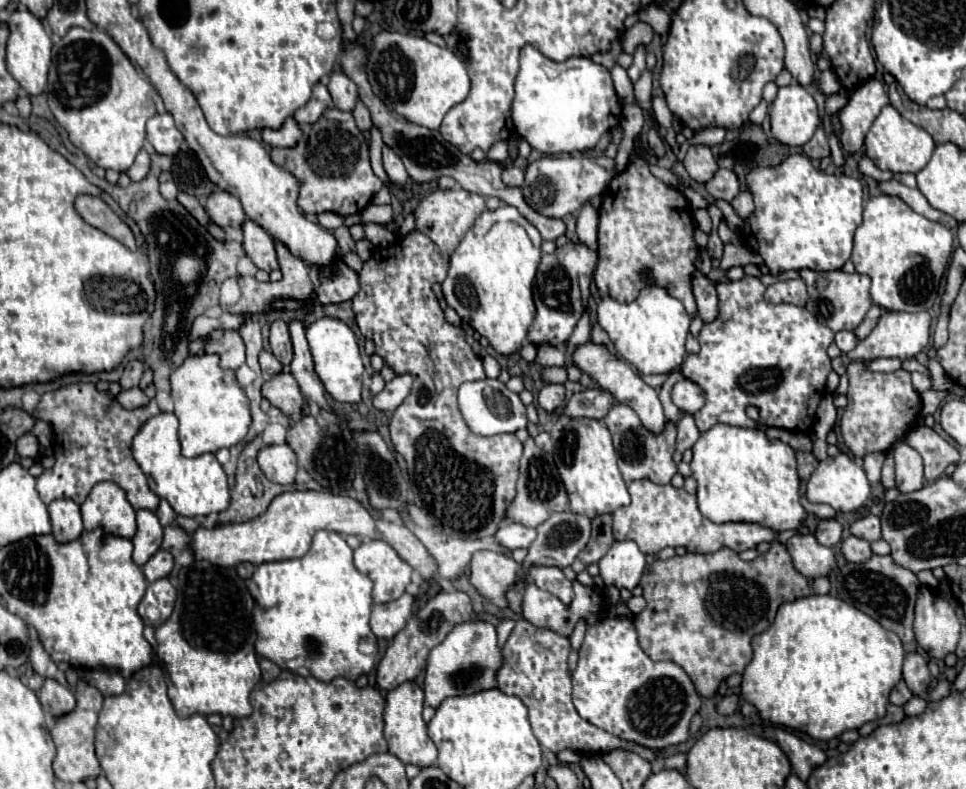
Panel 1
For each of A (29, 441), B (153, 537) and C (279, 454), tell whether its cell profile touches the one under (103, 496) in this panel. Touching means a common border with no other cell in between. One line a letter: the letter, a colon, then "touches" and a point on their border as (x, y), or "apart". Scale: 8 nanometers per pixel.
A: apart
B: touches (135, 526)
C: apart

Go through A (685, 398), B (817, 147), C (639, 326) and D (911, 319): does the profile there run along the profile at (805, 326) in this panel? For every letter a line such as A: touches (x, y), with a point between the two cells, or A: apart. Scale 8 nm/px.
A: touches (700, 388)
B: apart
C: touches (682, 362)
D: apart

